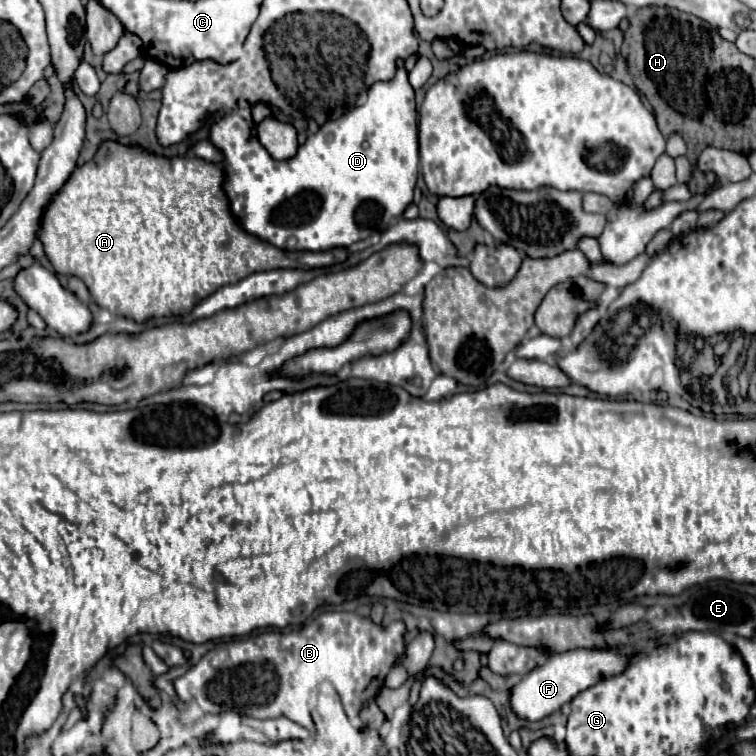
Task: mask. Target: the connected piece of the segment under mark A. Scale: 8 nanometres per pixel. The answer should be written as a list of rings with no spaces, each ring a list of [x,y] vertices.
[[[139,145],[123,149],[125,151],[119,151],[119,155],[107,157],[107,165],[87,161],[77,167],[71,173],[71,179],[67,179],[67,187],[51,199],[51,207],[47,207],[47,215],[43,215],[37,235],[55,273],[79,277],[101,309],[137,323],[143,323],[149,317],[187,313],[215,289],[261,271],[261,251],[263,271],[301,267],[299,251],[291,253],[277,249],[271,243],[261,243],[235,223],[221,187],[223,173],[215,163],[197,157],[163,157]]]

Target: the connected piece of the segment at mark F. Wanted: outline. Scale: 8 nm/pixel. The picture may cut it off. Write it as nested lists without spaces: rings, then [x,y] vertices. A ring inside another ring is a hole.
[[[607,647],[607,651],[599,649],[575,649],[565,651],[559,655],[549,657],[549,661],[543,667],[533,669],[529,675],[525,675],[523,681],[519,681],[513,687],[511,695],[511,707],[513,711],[529,721],[539,721],[555,711],[559,711],[565,703],[575,699],[579,691],[585,691],[587,687],[593,687],[599,683],[599,679],[607,679],[611,675],[619,675],[623,667],[627,667],[627,655],[623,647]]]

